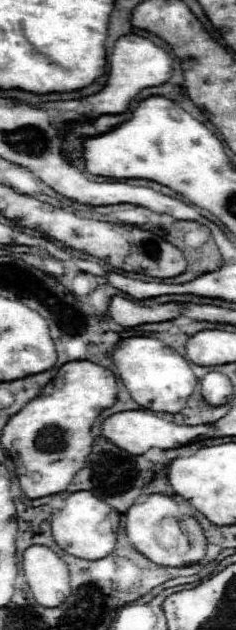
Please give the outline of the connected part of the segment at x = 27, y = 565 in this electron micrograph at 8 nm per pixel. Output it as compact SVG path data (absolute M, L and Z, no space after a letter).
M42 545L28 547L24 551L22 569L38 605L58 607L70 595L68 567L52 549Z

